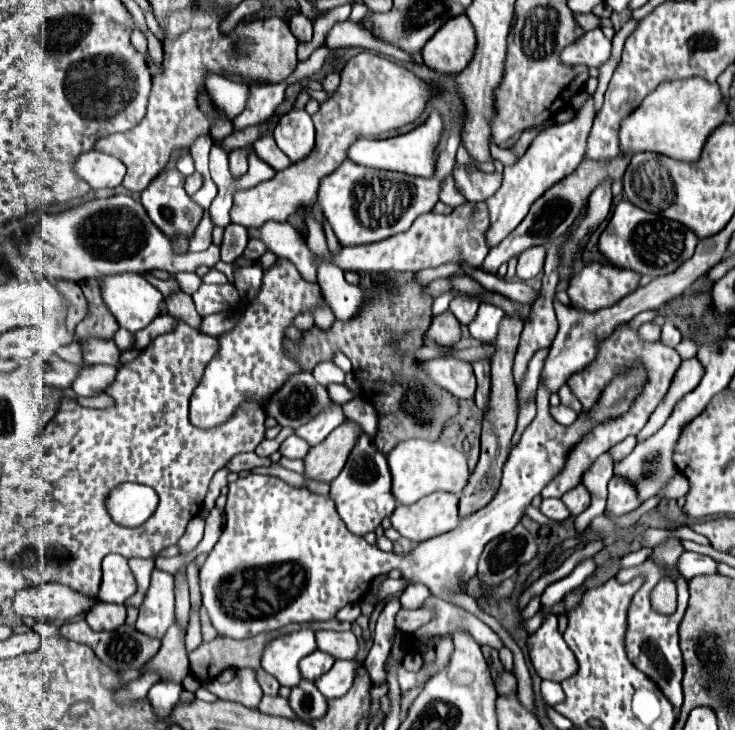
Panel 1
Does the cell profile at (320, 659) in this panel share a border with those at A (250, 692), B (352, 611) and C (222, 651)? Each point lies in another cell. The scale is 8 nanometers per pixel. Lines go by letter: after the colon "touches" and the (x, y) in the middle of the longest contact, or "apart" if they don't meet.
A: apart
B: apart
C: apart

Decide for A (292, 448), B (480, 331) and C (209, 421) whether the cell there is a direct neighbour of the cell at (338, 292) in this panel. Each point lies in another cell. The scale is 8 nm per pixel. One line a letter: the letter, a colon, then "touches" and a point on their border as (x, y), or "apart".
A: apart
B: apart
C: touches (322, 291)

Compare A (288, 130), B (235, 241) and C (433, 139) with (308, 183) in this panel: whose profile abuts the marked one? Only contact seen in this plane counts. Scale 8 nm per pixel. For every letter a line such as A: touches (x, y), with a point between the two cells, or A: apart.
A: touches (314, 141)
B: touches (240, 225)
C: touches (359, 138)

